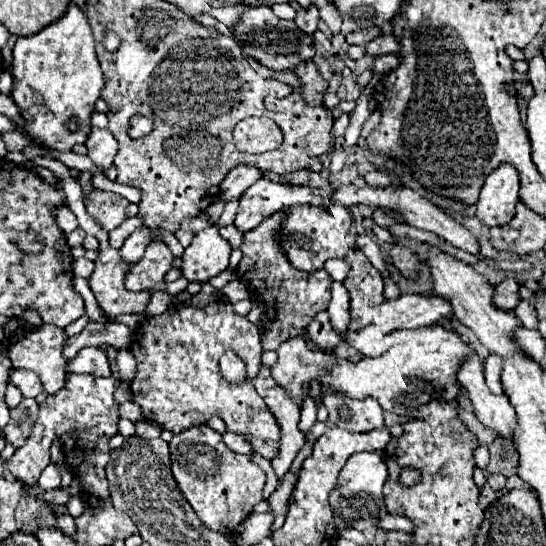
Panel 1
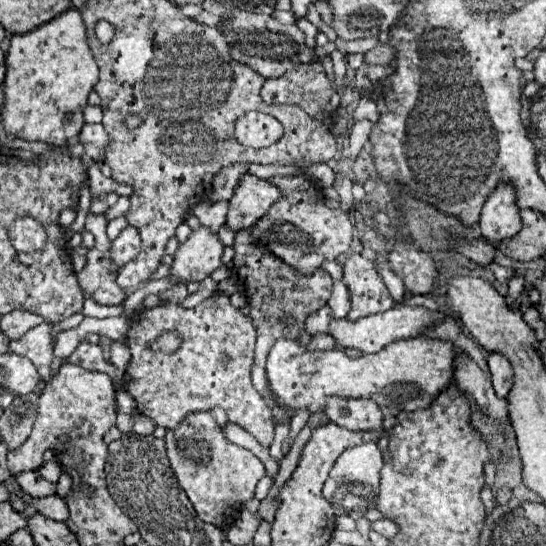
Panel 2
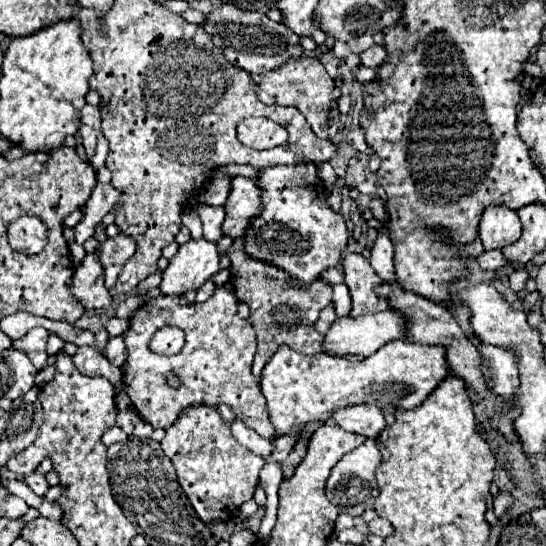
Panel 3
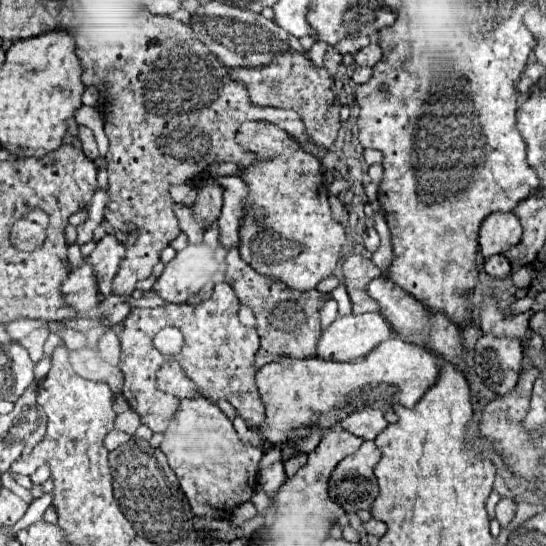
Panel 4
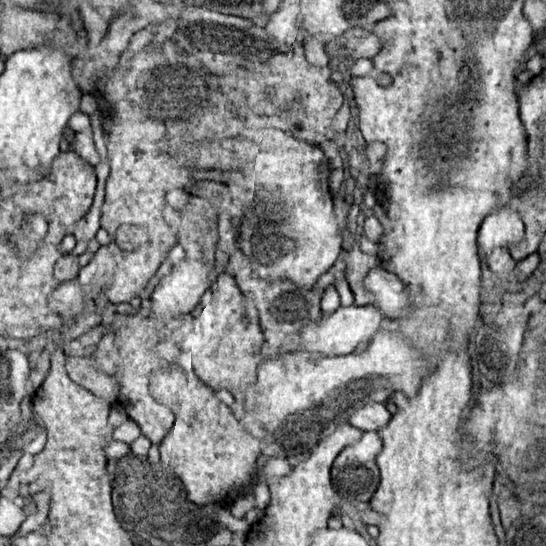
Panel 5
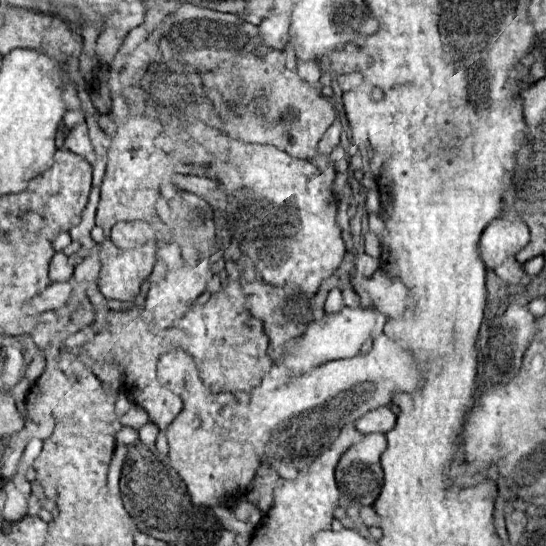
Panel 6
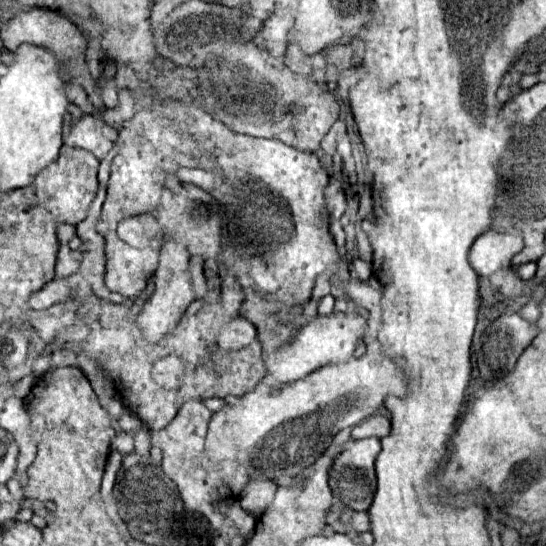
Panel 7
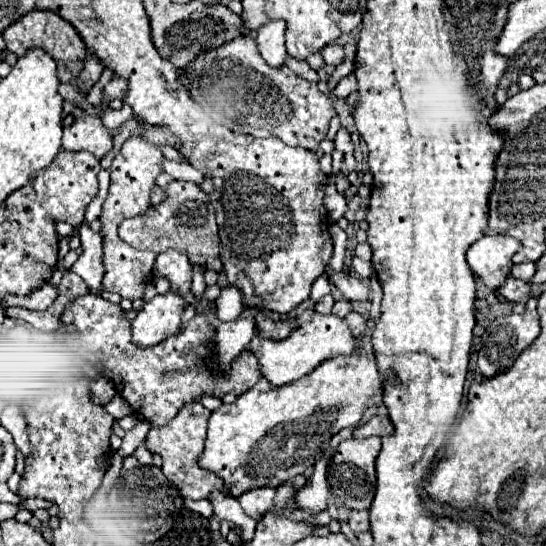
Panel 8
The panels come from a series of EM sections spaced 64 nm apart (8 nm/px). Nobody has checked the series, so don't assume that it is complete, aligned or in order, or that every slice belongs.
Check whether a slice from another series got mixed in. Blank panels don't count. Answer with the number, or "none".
none

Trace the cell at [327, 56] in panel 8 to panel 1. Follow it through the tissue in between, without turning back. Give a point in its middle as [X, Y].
[384, 45]

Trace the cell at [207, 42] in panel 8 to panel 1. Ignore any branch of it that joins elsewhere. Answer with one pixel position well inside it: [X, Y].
[279, 44]

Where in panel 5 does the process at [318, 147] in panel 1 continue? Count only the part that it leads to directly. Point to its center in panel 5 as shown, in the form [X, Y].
[165, 109]

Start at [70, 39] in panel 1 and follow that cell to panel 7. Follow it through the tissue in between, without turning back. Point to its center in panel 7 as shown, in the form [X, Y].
[20, 130]

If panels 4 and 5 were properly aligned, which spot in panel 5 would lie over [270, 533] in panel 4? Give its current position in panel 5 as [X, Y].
[272, 524]

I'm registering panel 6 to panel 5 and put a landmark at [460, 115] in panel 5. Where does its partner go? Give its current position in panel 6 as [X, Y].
[464, 118]

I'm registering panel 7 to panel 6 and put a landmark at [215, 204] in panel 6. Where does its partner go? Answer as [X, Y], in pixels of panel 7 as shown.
[221, 198]

